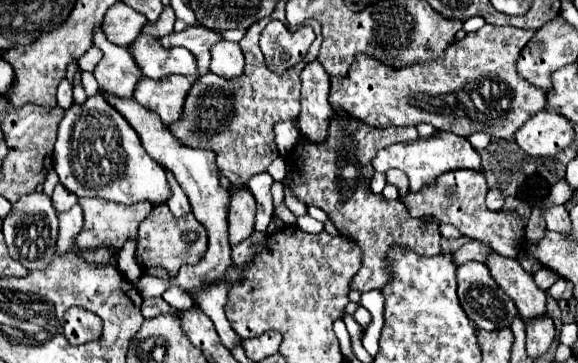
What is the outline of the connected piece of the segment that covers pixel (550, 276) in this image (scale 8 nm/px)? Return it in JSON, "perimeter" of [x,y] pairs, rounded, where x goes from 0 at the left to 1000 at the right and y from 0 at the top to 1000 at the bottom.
{"perimeter":[[[934,738],[927,755],[924,755],[924,771],[927,771],[927,782],[931,782],[931,793],[934,799],[948,799],[958,777],[965,777],[969,771],[969,760],[962,755],[962,749],[955,749],[955,744],[948,744],[948,738]]]}

